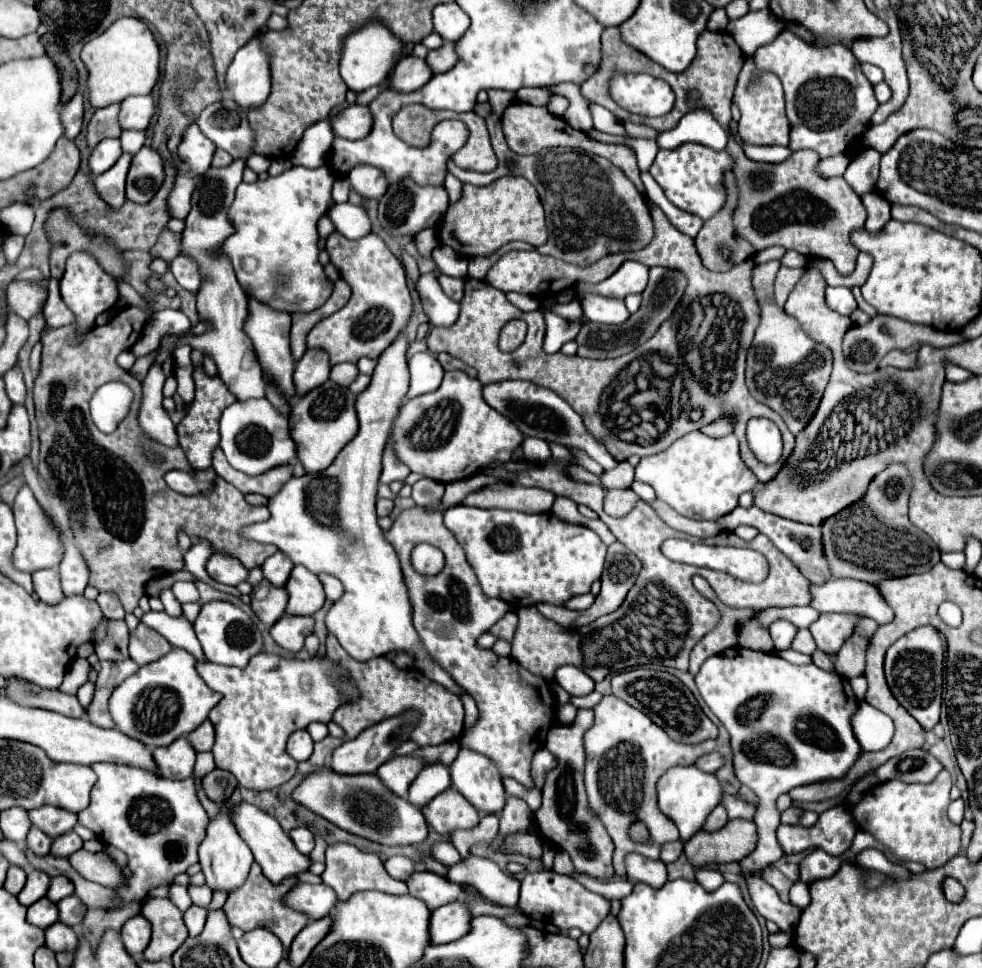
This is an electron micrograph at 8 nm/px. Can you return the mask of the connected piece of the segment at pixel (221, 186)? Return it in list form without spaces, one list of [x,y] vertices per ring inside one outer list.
[[[235,158],[225,168],[209,168],[197,180],[197,186],[191,198],[191,212],[185,220],[185,230],[181,234],[179,248],[183,256],[197,262],[197,268],[203,278],[203,284],[197,292],[197,310],[201,320],[209,322],[213,330],[205,332],[203,336],[183,336],[175,344],[175,348],[181,344],[189,344],[193,348],[199,348],[203,354],[209,354],[217,364],[219,378],[237,396],[237,400],[265,396],[261,364],[257,360],[253,344],[243,332],[243,322],[247,318],[247,296],[233,274],[229,256],[221,252],[221,246],[229,238],[229,234],[235,234],[235,226],[229,222],[227,214],[233,204],[235,190],[243,180],[243,168],[245,168],[245,160]]]

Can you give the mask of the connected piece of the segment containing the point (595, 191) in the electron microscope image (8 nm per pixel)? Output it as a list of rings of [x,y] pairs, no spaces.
[[[489,90],[487,94],[493,106],[493,114],[487,120],[487,128],[491,130],[493,150],[499,160],[497,168],[489,174],[467,172],[455,166],[451,160],[447,162],[447,168],[463,184],[473,186],[491,184],[501,176],[525,176],[537,188],[547,216],[549,240],[545,246],[537,248],[539,254],[553,256],[557,260],[583,268],[601,260],[607,254],[645,248],[653,240],[655,228],[649,214],[649,206],[637,192],[633,182],[629,182],[629,178],[625,178],[625,174],[619,168],[611,166],[611,162],[601,156],[593,156],[573,148],[547,148],[535,156],[519,156],[511,152],[501,132],[501,114],[515,100],[515,92]]]

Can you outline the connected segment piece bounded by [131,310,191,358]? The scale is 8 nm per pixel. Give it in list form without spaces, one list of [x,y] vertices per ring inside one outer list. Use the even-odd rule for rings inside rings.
[[[159,310],[159,312],[153,312],[151,320],[143,328],[143,336],[140,336],[137,344],[131,350],[133,350],[133,354],[137,358],[141,358],[141,356],[157,350],[165,336],[185,334],[189,330],[191,330],[189,318],[181,310]]]

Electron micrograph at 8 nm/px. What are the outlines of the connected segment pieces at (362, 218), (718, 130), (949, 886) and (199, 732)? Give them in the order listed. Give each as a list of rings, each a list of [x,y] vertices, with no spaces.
[[[349,202],[335,204],[333,210],[329,210],[329,218],[333,220],[337,232],[341,232],[349,240],[357,240],[371,232],[371,222],[367,212]]]
[[[697,108],[685,114],[673,130],[661,132],[657,138],[657,146],[661,150],[675,150],[681,144],[695,142],[713,150],[723,150],[727,138],[729,138],[727,130],[719,126],[709,108]]]
[[[949,878],[949,880],[943,882],[943,890],[945,890],[945,896],[951,902],[959,902],[963,898],[963,886],[957,880],[953,880],[953,878]]]
[[[205,720],[197,730],[193,730],[187,740],[191,742],[191,746],[195,748],[195,752],[207,752],[213,746],[213,724],[209,720]]]

